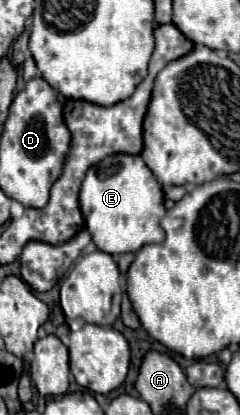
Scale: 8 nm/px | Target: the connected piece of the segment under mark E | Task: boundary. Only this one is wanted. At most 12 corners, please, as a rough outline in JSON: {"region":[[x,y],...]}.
{"region":[[141,156],[91,166],[79,205],[95,246],[165,238],[163,188]]}

